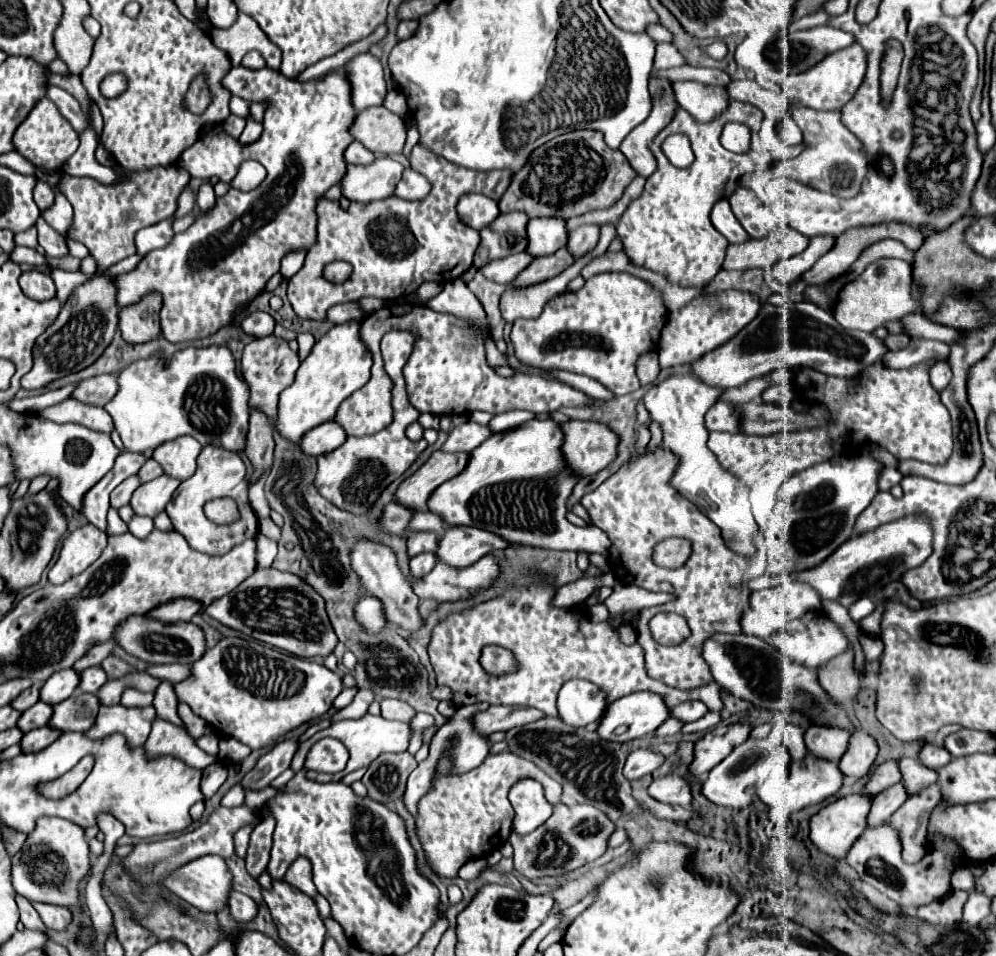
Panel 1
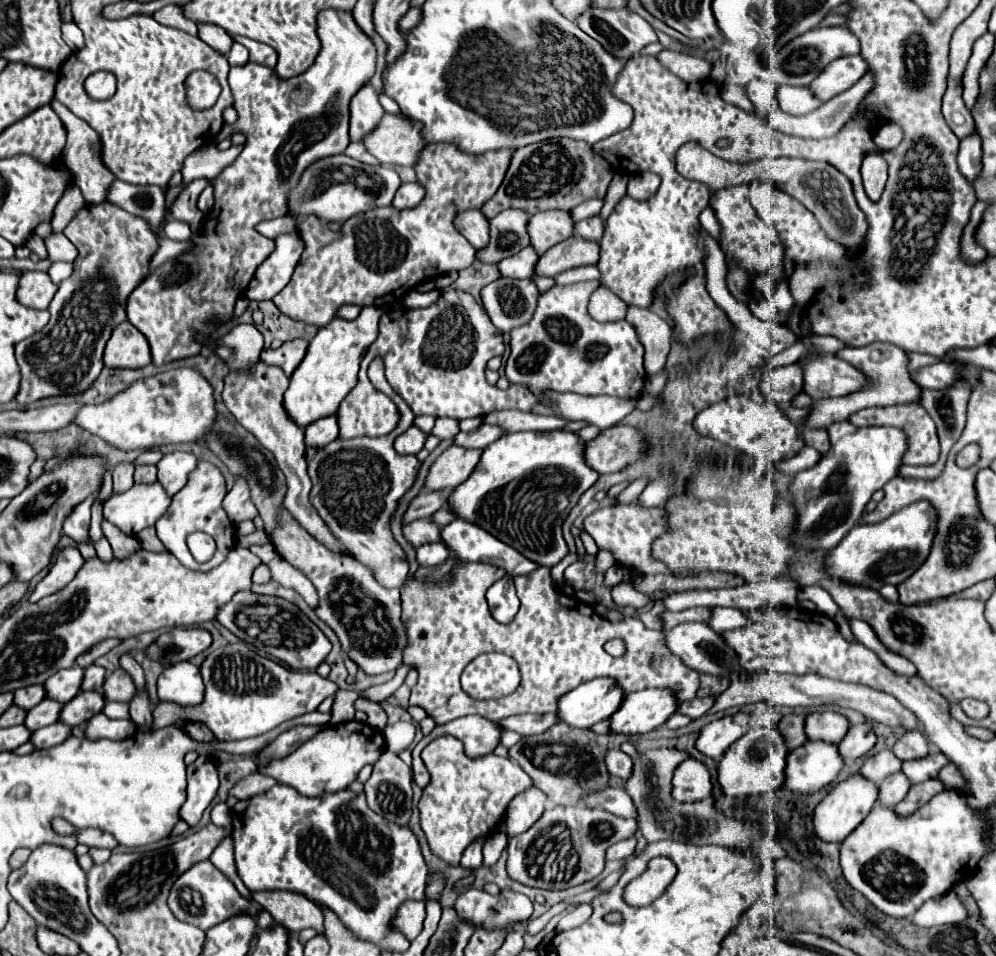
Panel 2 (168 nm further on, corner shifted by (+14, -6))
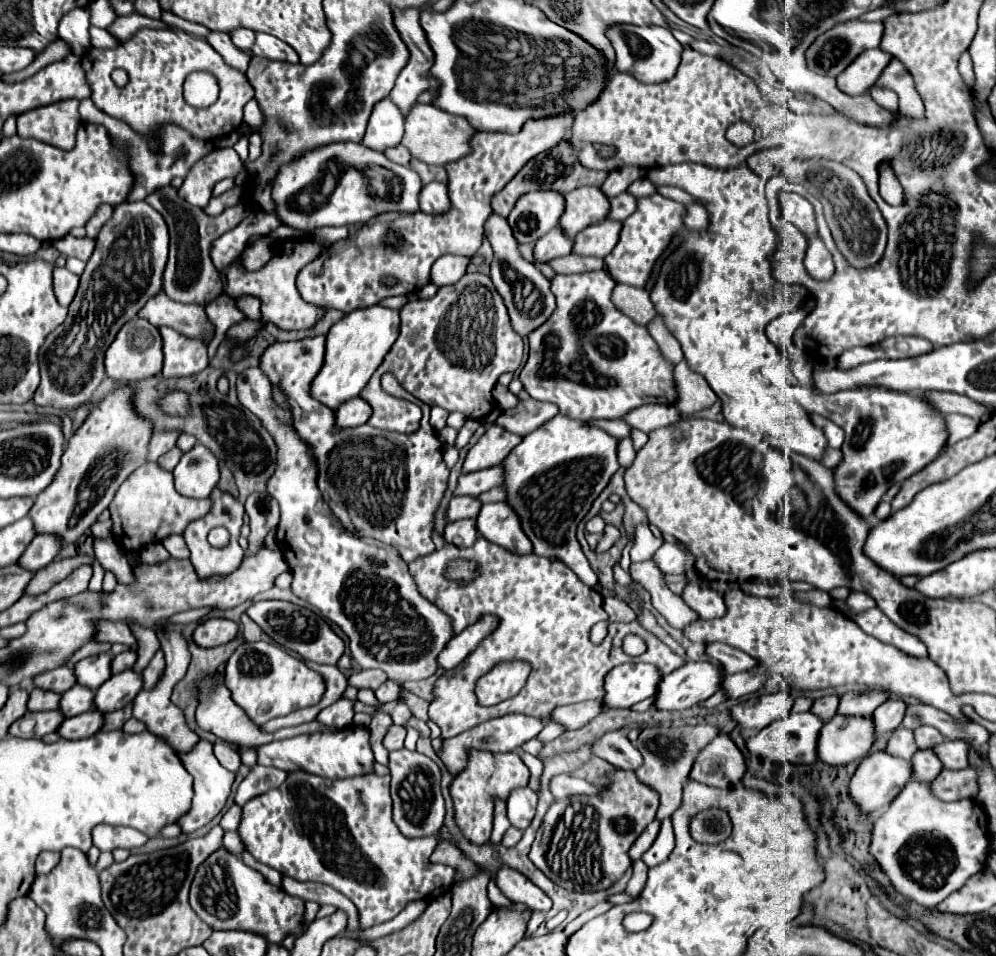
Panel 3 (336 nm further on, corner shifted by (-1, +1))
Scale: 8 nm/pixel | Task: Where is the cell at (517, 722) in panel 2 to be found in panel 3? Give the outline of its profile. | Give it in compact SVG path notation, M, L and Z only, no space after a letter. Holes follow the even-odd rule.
M580 702L580 704L568 704L568 706L558 706L550 712L550 720L562 724L566 730L580 728L586 722L590 722L596 714L600 714L602 706L600 702Z

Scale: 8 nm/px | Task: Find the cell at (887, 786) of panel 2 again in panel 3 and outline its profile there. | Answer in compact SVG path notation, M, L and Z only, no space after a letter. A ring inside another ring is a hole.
M918 750L912 756L910 764L912 764L912 778L918 782L932 782L942 770L940 760L932 754L932 750Z

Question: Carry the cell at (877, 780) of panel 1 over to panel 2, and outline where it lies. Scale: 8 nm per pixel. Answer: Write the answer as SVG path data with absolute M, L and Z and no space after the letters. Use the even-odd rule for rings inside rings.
M879 751L871 757L865 759L863 767L861 767L861 775L865 775L871 781L881 783L887 775L897 773L901 769L901 761L893 755L893 751Z

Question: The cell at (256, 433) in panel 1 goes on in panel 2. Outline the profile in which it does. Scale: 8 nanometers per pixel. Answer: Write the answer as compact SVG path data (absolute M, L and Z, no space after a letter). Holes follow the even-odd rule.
M239 477L235 481L233 489L223 499L223 509L227 511L227 515L233 523L241 523L241 521L247 521L247 519L253 521L259 515L251 497L249 497L249 485L247 485L245 479Z

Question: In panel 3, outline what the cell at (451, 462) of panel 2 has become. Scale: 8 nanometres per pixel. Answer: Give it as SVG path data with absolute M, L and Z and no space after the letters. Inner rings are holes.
M492 424L480 436L480 440L468 450L462 472L468 474L468 472L478 472L478 470L498 466L520 440L522 440L520 436L508 434L504 428Z

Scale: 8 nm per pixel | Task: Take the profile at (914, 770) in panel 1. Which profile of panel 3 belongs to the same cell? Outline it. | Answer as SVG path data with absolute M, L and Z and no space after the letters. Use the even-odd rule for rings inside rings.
M946 740L932 750L948 770L962 770L968 766L968 744L964 744L962 740Z

